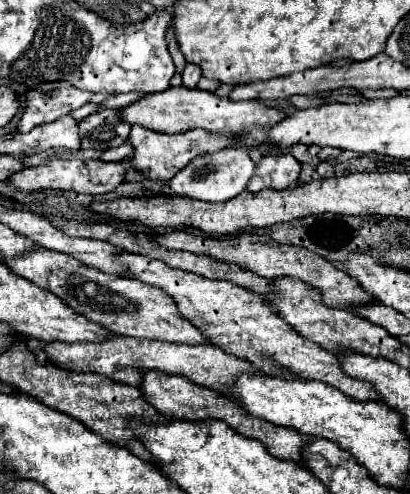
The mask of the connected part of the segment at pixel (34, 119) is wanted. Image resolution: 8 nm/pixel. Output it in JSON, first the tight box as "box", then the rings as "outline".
{"box":[17,81,93,133],"outline":[[[43,81],[25,95],[25,111],[17,131],[27,133],[37,125],[55,121],[65,113],[89,103],[93,93],[75,89],[69,81]]]}

